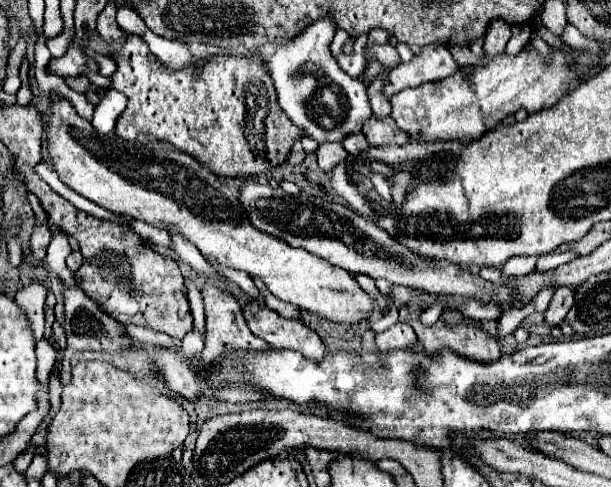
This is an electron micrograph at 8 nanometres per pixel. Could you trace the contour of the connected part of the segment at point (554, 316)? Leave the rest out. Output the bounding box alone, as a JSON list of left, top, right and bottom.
[543,288,575,328]

